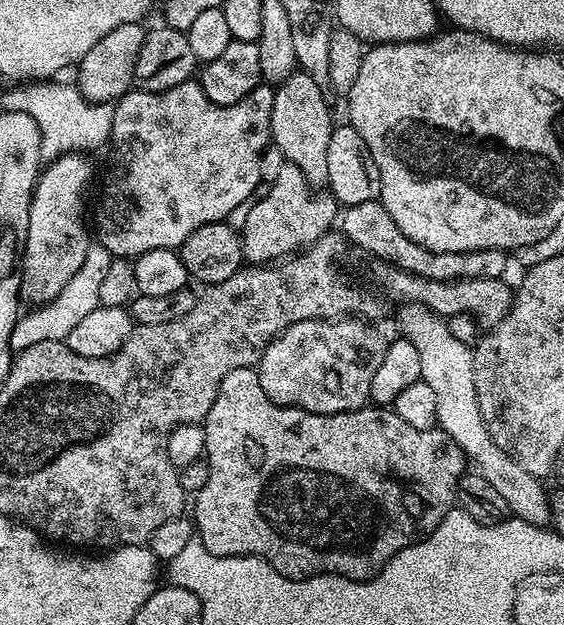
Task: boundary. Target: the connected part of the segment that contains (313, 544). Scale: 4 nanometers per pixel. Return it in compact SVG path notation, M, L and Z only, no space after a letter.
M240 367L239 369L231 369L227 373L227 377L223 377L223 381L219 385L219 393L215 397L215 401L210 405L207 417L203 420L205 429L205 454L203 456L206 463L209 464L209 472L207 473L207 485L203 485L203 489L199 489L195 495L197 499L192 500L191 518L195 524L196 534L201 540L201 544L208 549L213 555L219 557L231 557L232 555L247 555L255 559L266 559L267 562L275 568L279 574L286 575L288 579L310 579L312 575L342 575L345 579L356 579L364 581L366 579L374 579L383 568L387 565L387 561L391 561L391 557L395 557L395 553L399 553L403 549L407 549L412 543L419 539L425 538L430 531L434 531L441 522L444 521L448 511L454 510L455 500L457 497L457 480L467 471L467 460L465 454L459 449L459 445L455 445L455 441L451 441L451 437L445 431L434 429L432 431L420 431L419 429L411 429L411 425L407 425L407 421L403 421L403 417L399 417L392 409L382 409L377 405L366 405L358 409L358 411L344 411L343 413L335 413L334 415L316 415L310 411L304 411L298 407L284 407L275 401L271 401L271 397L267 397L267 393L263 393L263 385L259 381L256 370L251 367Z

